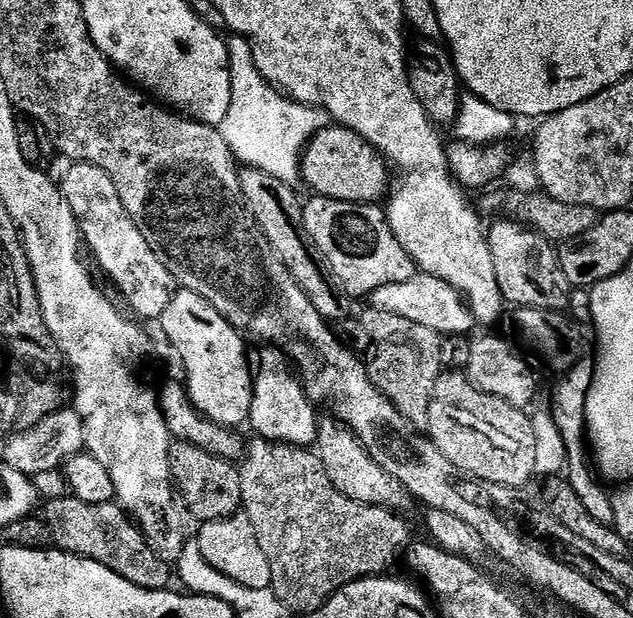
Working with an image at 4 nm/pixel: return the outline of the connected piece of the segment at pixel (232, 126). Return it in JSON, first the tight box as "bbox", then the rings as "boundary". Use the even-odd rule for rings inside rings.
{"bbox":[221,35,324,182],"boundary":[[[235,35],[227,41],[227,60],[231,66],[231,102],[221,132],[225,143],[231,148],[231,154],[240,166],[265,171],[265,175],[273,175],[273,179],[298,182],[301,158],[308,140],[324,128],[323,110],[298,105],[272,88],[257,71],[246,37]]]}

